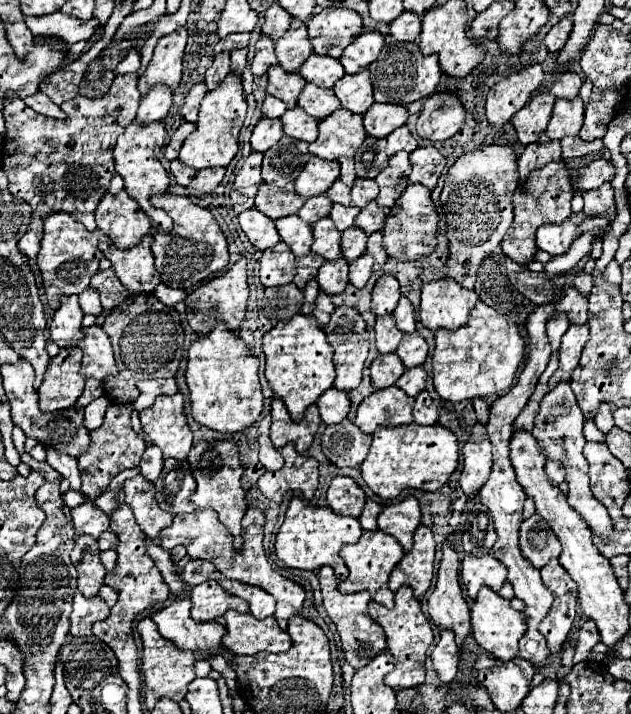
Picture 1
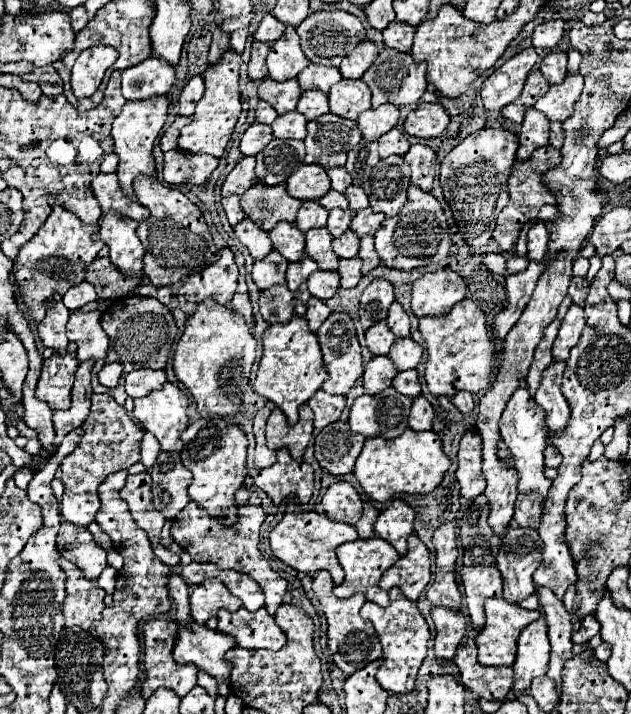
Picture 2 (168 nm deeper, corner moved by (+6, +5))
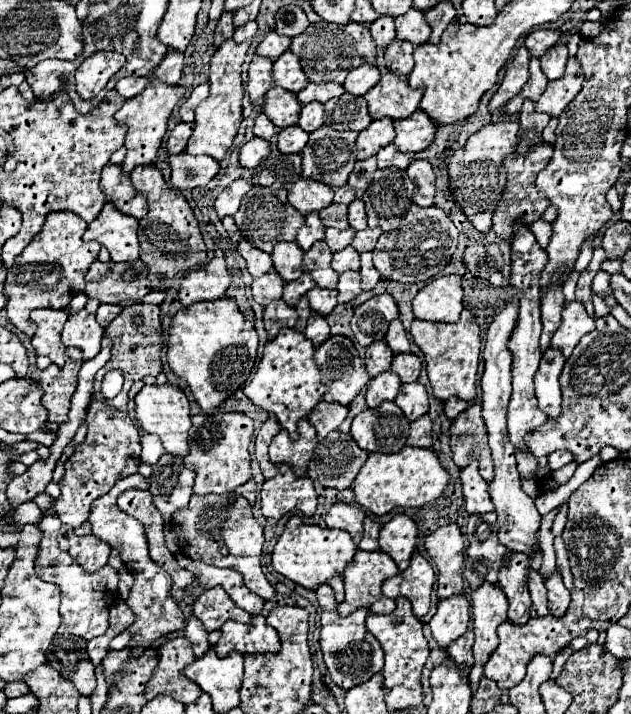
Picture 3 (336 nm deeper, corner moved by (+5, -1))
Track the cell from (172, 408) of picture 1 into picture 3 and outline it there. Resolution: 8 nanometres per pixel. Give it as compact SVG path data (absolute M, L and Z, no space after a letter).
M164 383L164 385L144 385L138 395L134 397L136 401L136 421L142 431L154 433L160 437L164 443L166 453L184 457L188 453L188 429L190 429L190 403L188 397L174 385Z

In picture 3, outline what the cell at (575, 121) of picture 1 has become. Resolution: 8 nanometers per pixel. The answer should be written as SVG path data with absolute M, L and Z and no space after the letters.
M568 59L566 71L558 81L550 81L542 97L536 101L536 109L540 113L548 113L552 117L560 117L560 113L568 107L568 103L580 93L584 83L584 73L576 59Z

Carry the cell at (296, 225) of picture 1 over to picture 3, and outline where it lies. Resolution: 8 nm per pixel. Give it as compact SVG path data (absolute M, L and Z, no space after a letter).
M282 241L272 249L274 269L284 281L294 281L302 275L302 257L304 251L294 241Z

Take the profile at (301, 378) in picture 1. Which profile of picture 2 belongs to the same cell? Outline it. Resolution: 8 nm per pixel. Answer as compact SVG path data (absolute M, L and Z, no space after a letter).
M293 315L289 323L271 325L263 333L263 355L257 367L257 377L253 381L253 391L273 401L285 415L289 425L297 423L297 409L307 403L315 391L321 389L327 379L327 371L323 367L323 357L319 349L317 335L309 331L307 319Z

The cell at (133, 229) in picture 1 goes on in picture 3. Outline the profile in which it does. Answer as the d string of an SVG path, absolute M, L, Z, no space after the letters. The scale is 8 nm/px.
M108 163L102 169L100 187L102 187L104 195L108 197L108 201L120 213L126 213L126 215L136 217L136 219L142 219L146 215L146 197L136 193L136 189L132 187L130 179L122 173L120 165Z

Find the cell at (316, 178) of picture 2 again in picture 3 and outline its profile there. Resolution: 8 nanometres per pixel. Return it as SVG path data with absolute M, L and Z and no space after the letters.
M300 179L292 185L288 193L288 201L296 207L302 215L320 211L332 203L332 189L312 179Z

